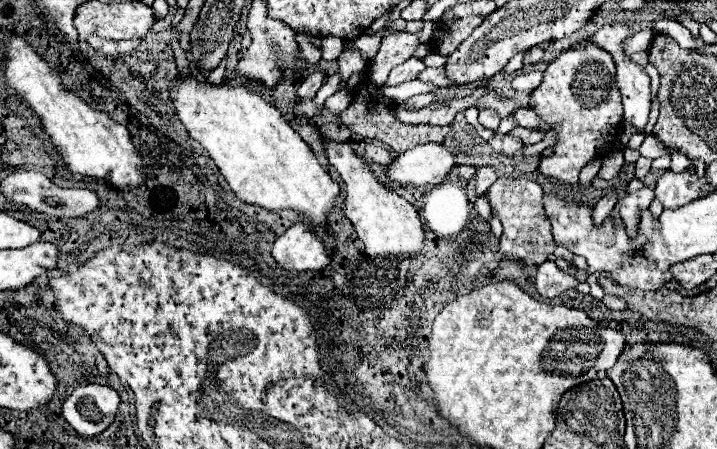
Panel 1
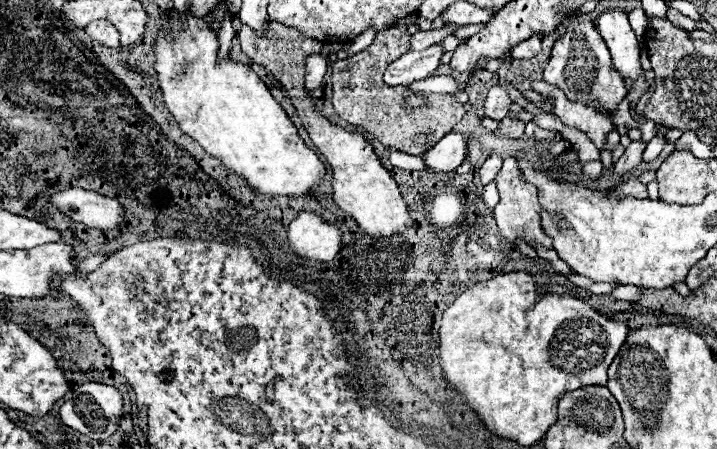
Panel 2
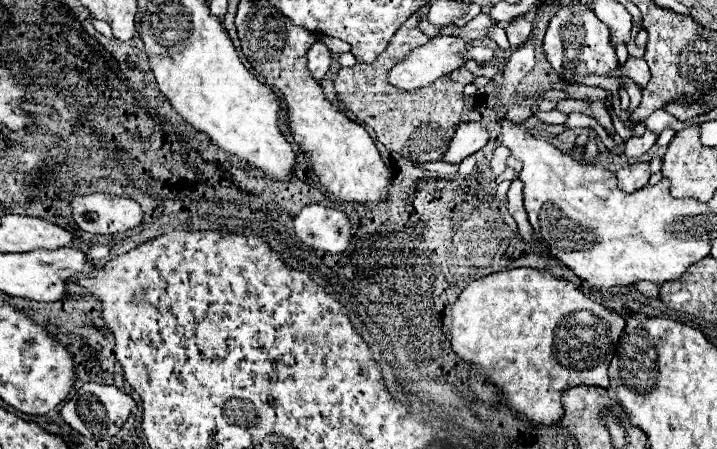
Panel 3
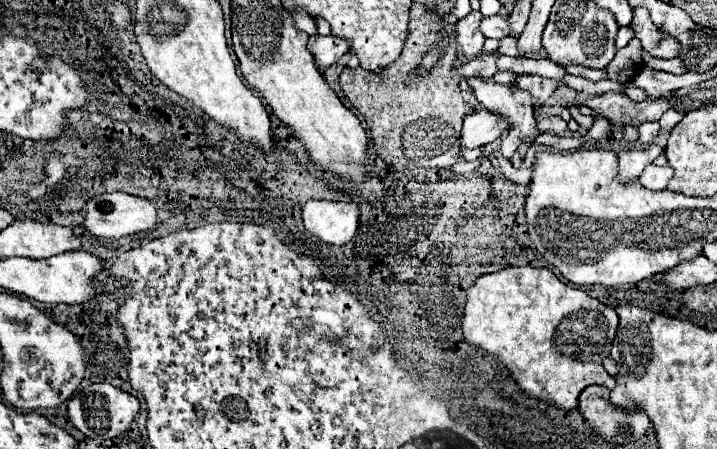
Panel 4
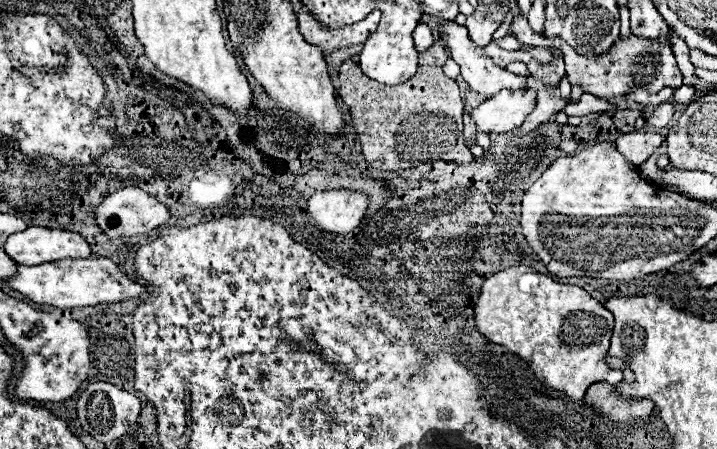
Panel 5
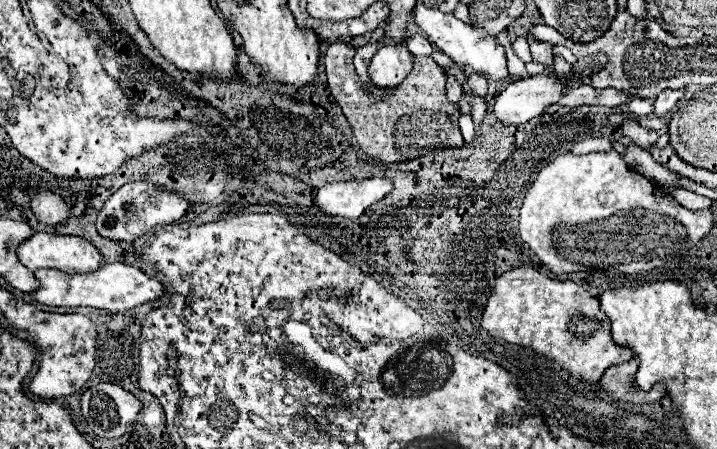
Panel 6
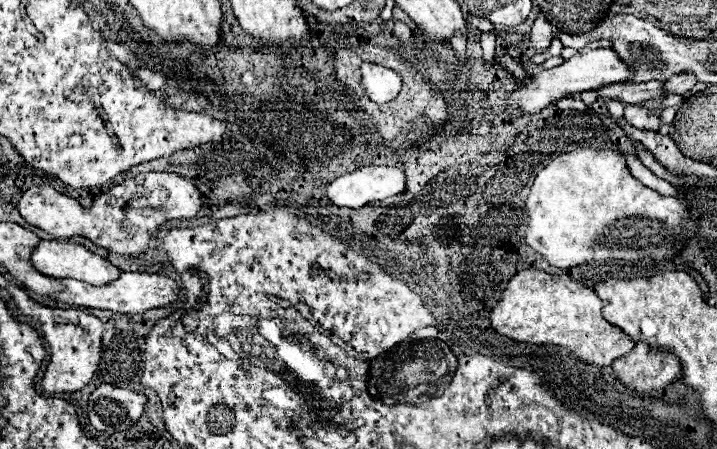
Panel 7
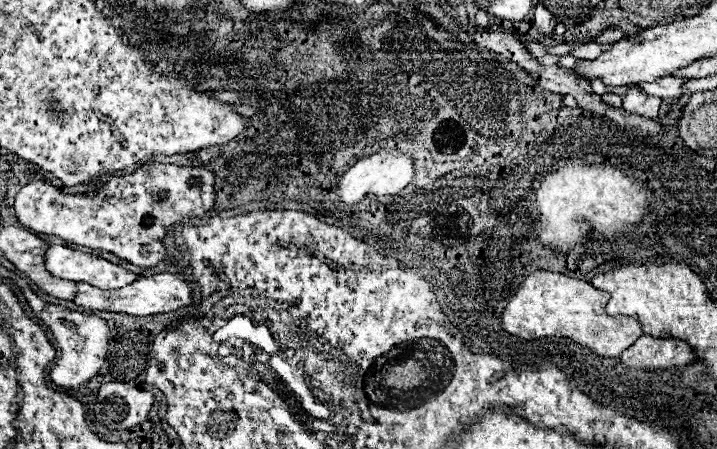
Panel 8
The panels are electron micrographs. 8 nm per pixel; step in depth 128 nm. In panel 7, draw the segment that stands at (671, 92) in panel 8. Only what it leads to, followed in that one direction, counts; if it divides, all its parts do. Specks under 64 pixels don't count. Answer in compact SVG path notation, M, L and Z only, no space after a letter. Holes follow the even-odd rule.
M646 82L646 84L612 84L612 86L600 86L596 88L596 94L602 102L608 100L620 100L624 104L642 104L646 100L652 100L656 96L664 94L664 82Z

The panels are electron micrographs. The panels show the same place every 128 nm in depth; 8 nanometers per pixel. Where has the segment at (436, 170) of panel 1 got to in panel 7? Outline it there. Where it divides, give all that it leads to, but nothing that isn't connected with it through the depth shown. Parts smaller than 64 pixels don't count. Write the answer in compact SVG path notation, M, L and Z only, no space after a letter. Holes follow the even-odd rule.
M598 48L598 50L590 50L582 56L576 54L556 68L532 74L528 78L528 82L522 82L518 86L518 90L514 90L510 94L508 104L514 104L520 110L520 114L536 114L562 98L570 98L572 94L594 90L594 88L600 88L606 84L626 82L630 76L632 76L632 72L628 70L628 66L618 58L618 54L612 48Z

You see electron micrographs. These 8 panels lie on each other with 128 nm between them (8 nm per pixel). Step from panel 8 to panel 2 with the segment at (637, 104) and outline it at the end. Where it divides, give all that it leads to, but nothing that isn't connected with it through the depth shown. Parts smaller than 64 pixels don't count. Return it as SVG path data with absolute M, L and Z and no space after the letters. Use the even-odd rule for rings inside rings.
M628 178L616 188L616 196L632 196L632 198L648 198L646 186L638 178Z

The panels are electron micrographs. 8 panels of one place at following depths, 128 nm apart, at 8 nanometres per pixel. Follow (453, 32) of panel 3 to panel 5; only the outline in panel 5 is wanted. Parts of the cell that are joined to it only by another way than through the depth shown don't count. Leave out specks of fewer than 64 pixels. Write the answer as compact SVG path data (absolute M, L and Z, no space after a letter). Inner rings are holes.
M514 16L510 24L510 36L514 36L522 44L530 46L548 46L548 48L560 48L564 52L564 62L566 62L566 76L570 76L572 86L580 86L586 94L598 96L598 98L620 98L632 92L634 88L644 88L648 92L658 92L666 86L670 88L680 88L682 86L682 74L678 70L678 64L674 60L674 54L670 52L668 44L660 42L650 42L640 36L630 36L626 40L618 40L612 50L600 58L586 58L578 56L566 42L560 38L546 38L532 34L528 20L522 16Z

